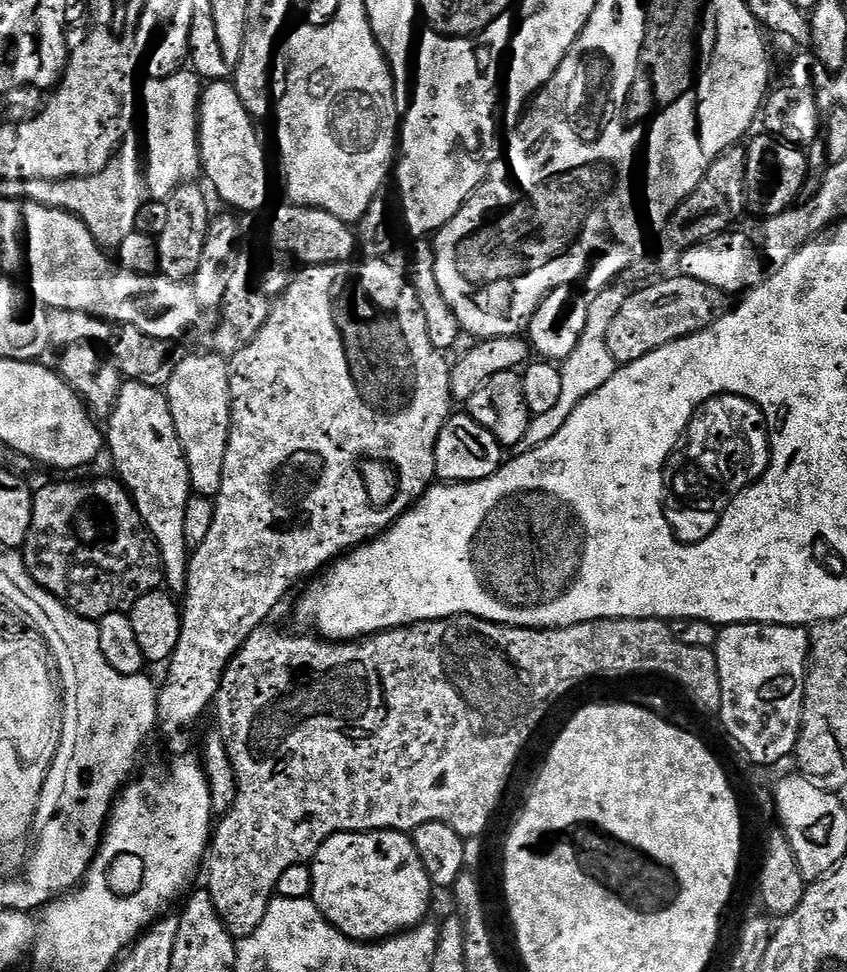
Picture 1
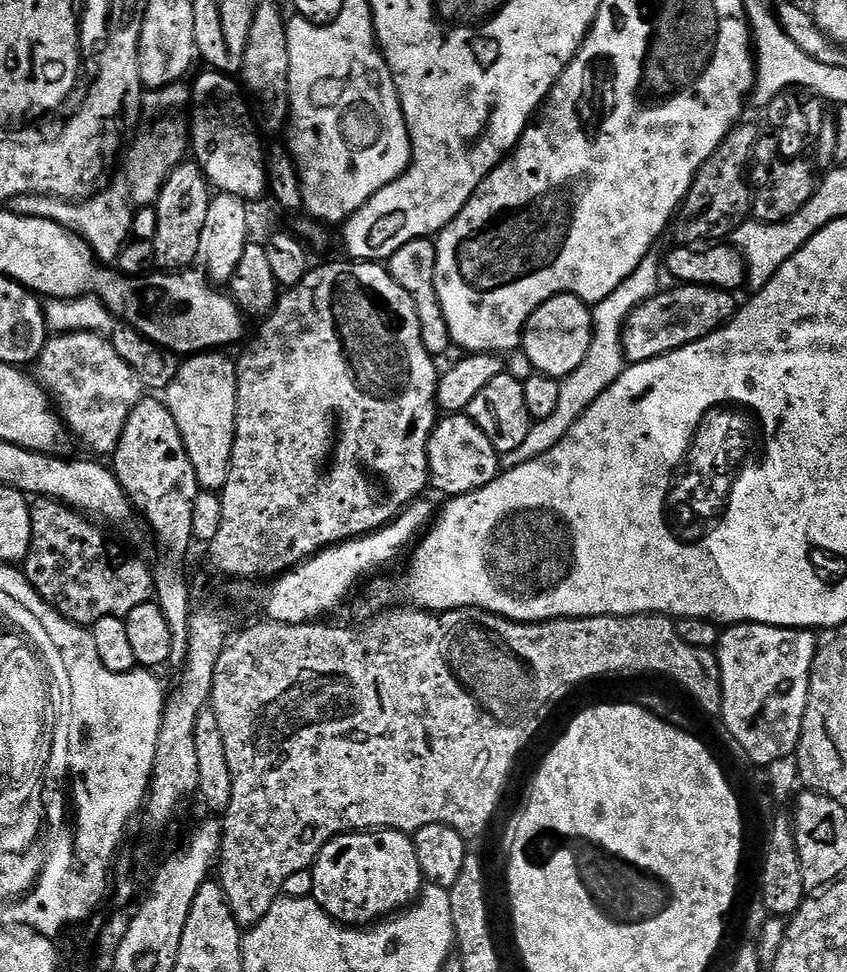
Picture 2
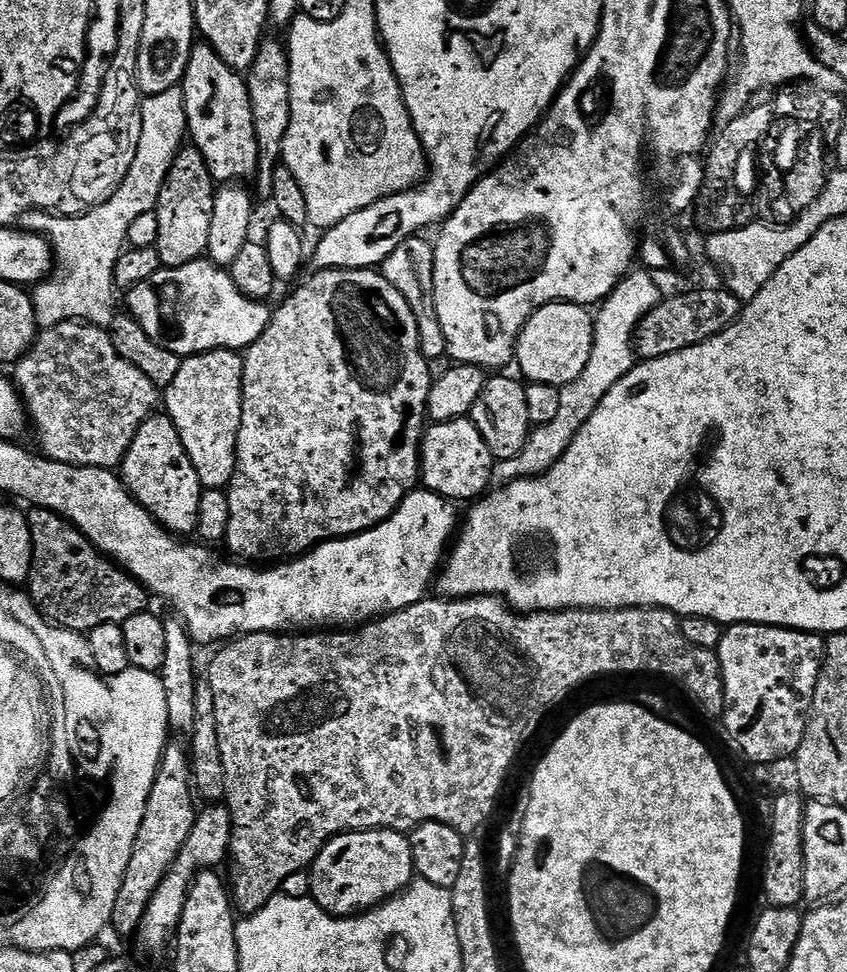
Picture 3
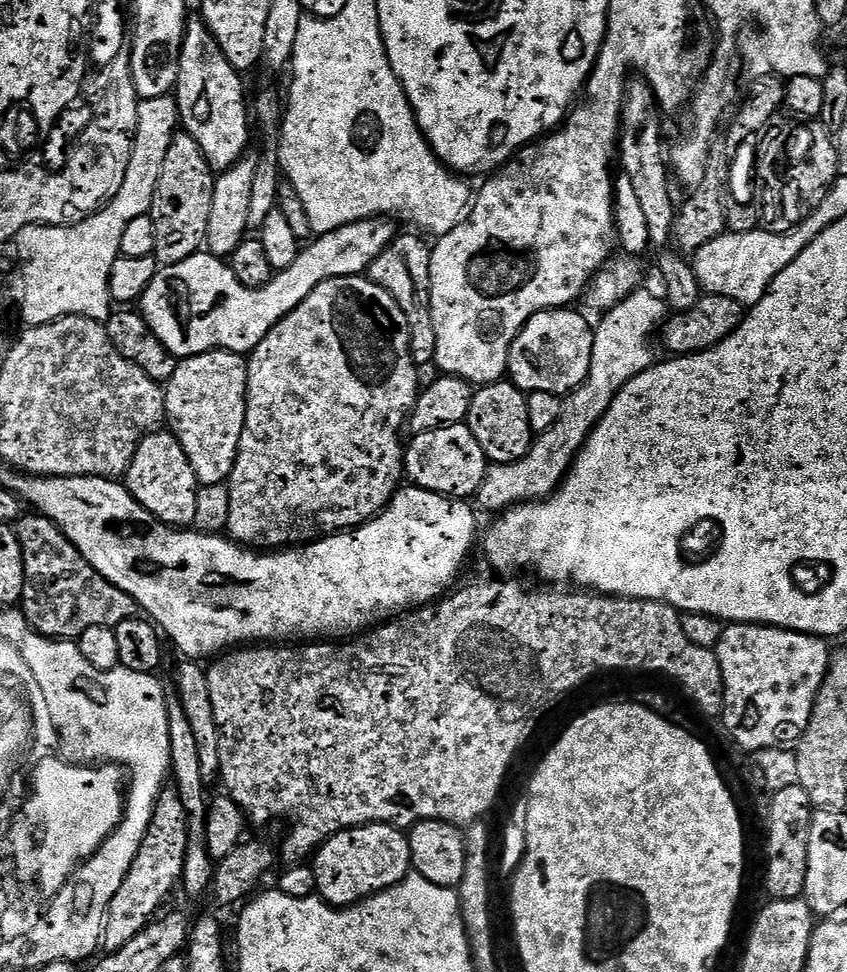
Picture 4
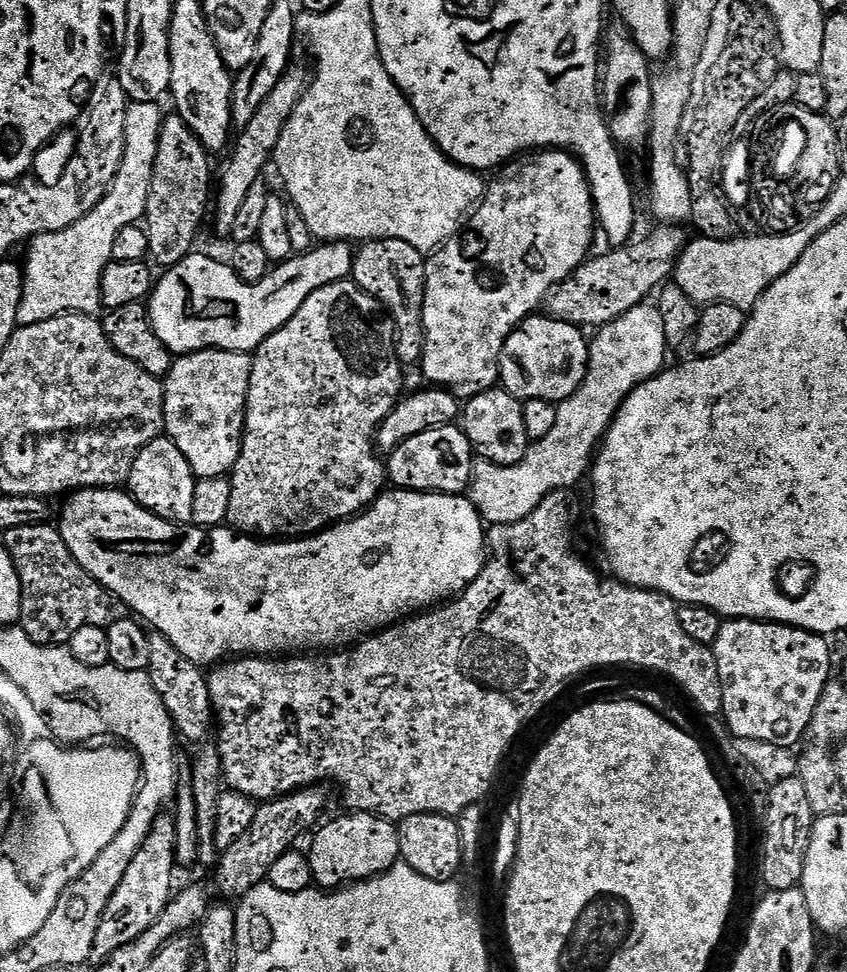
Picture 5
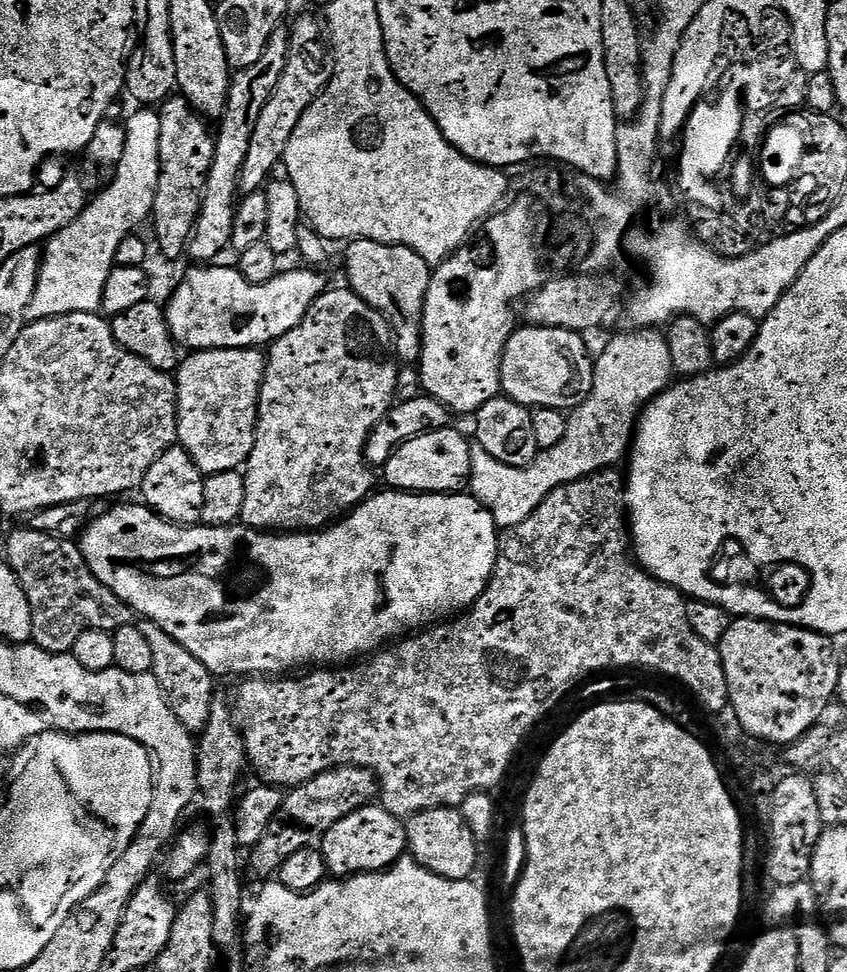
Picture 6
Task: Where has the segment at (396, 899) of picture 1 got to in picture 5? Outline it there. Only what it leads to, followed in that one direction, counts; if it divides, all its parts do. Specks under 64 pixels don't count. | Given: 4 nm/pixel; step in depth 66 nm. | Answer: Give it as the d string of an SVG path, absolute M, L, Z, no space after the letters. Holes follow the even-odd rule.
M352 812L347 815L330 821L328 825L325 823L315 833L316 841L307 857L317 881L373 880L376 876L383 876L385 872L391 871L401 859L400 830L393 821L385 820L382 816L371 816L368 812Z

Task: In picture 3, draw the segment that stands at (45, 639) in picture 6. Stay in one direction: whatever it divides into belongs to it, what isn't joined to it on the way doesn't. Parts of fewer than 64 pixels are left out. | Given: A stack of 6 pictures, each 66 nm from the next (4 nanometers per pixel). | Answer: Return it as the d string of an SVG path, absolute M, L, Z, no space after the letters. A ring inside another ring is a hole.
M32 508L31 511L27 513L28 525L30 526L30 534L32 535L32 569L27 578L27 583L32 584L32 592L30 591L30 599L33 604L36 605L40 610L40 615L44 617L45 620L51 622L59 628L68 628L70 631L79 632L87 634L92 631L94 626L99 624L119 624L123 625L126 618L130 618L134 614L145 611L149 607L148 600L150 601L150 593L143 584L138 581L133 580L123 568L119 566L108 566L112 568L84 568L84 560L97 559L98 553L96 547L89 542L89 540L83 536L78 529L76 529L73 524L69 524L67 520L63 520L56 512L51 512L45 508Z

